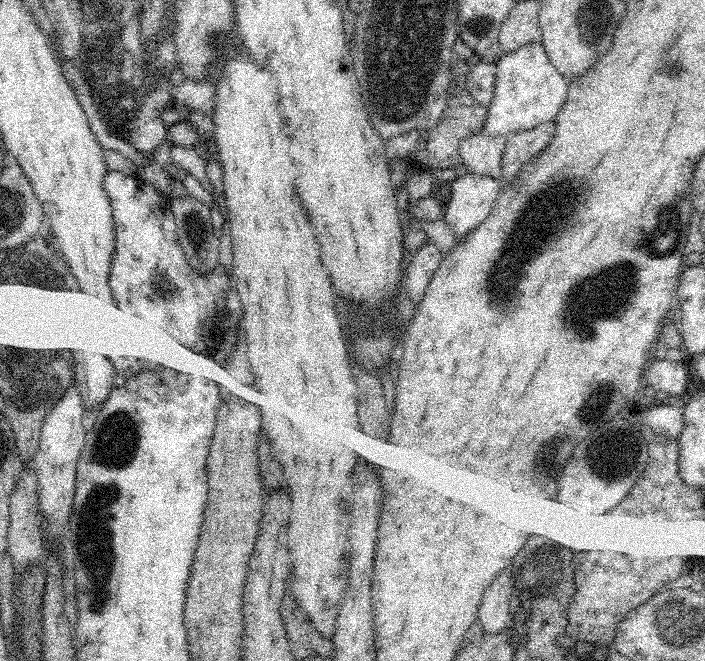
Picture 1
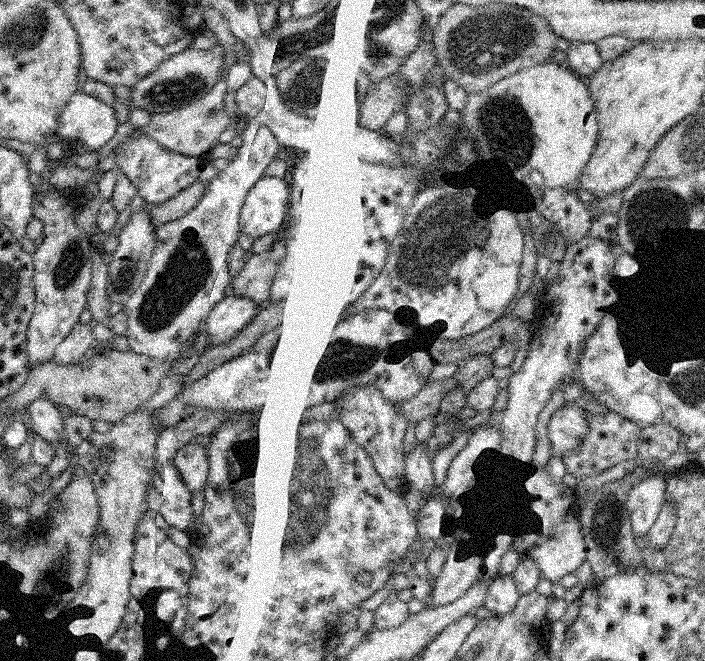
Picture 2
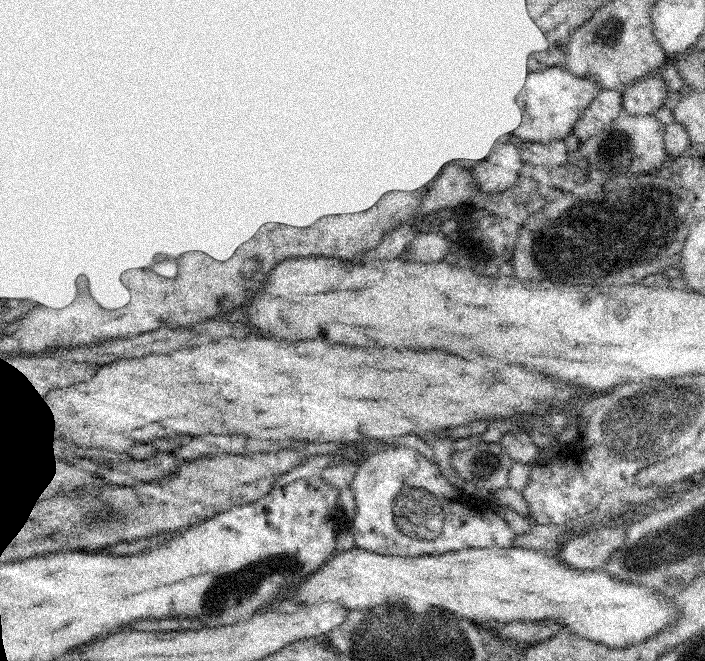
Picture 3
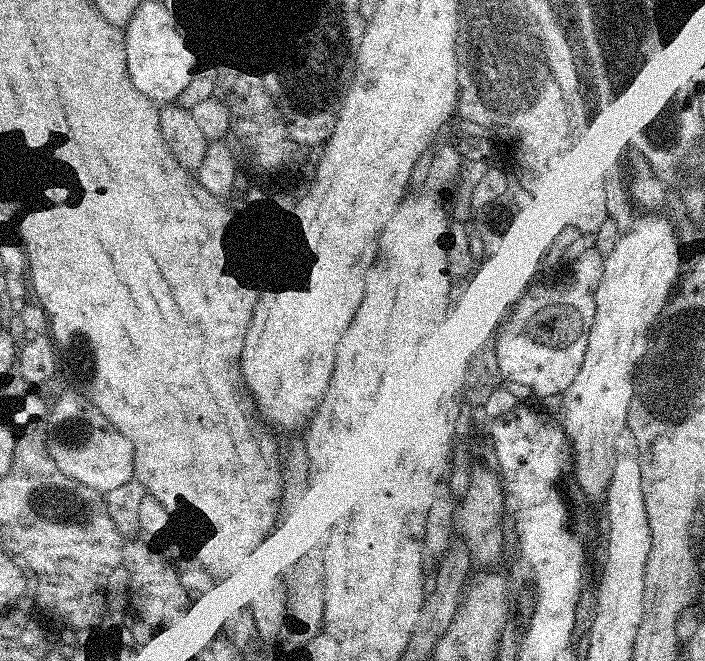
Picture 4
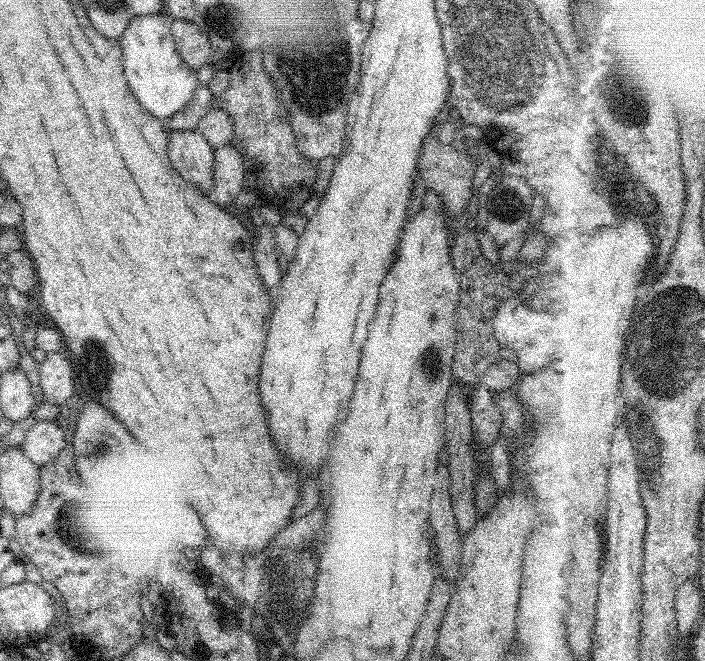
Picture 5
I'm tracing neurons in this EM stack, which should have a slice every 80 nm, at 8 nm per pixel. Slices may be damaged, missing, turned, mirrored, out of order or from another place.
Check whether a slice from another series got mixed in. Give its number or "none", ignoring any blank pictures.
2

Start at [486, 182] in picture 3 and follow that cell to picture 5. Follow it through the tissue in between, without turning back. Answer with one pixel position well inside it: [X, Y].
[216, 128]

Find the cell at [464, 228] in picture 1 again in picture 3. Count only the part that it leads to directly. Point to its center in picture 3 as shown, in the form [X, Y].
[454, 184]

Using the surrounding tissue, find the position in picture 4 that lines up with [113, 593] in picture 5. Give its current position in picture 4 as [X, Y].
[76, 570]

